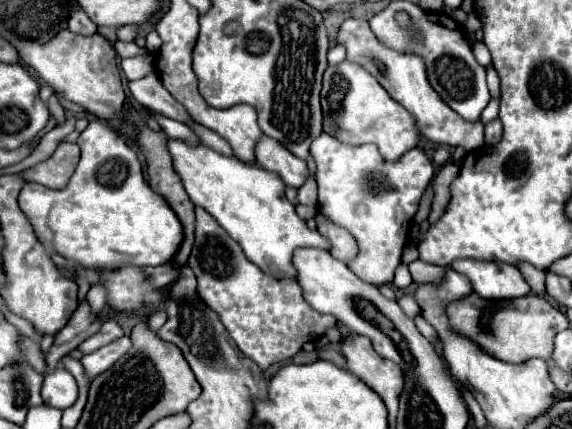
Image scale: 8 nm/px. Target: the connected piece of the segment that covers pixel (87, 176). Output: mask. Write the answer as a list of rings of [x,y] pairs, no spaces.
[[[100,120],[88,124],[78,146],[82,156],[66,188],[50,190],[32,182],[20,192],[20,208],[32,222],[36,236],[54,252],[88,270],[170,262],[182,244],[182,224],[170,204],[150,190],[138,152]]]

